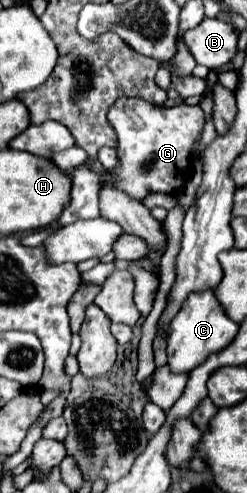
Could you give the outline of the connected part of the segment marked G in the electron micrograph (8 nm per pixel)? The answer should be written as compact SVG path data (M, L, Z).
M118 98L110 110L108 120L118 136L116 158L118 164L106 172L94 172L90 166L78 166L74 170L72 182L72 200L60 216L60 224L72 224L80 218L98 218L98 190L100 186L112 186L130 198L138 198L140 202L154 192L174 194L178 190L178 174L182 176L180 188L186 184L190 174L192 146L198 142L206 116L200 106L158 106L144 102L142 98Z

